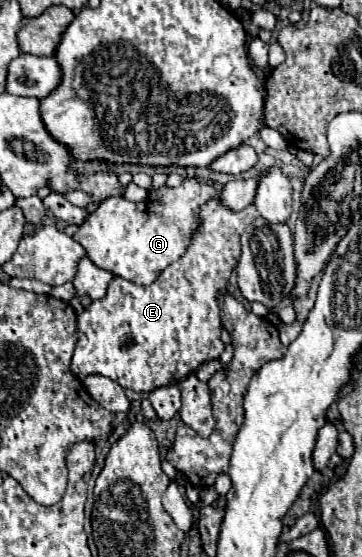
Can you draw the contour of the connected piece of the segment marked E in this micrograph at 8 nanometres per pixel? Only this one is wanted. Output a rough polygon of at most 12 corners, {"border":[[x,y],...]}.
{"border":[[217,197],[151,285],[113,277],[71,373],[135,393],[223,353],[217,295],[259,217]]}

